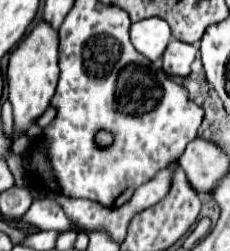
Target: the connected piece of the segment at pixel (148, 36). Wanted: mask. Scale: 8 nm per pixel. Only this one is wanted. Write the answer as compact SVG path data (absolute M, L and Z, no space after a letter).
M148 17L142 21L132 23L130 39L132 45L150 61L156 61L162 57L168 41L170 41L170 25L160 17Z

